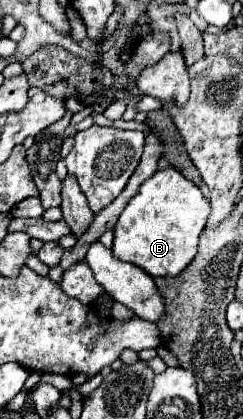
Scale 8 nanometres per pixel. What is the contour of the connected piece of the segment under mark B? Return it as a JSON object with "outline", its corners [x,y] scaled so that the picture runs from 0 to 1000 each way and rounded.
{"outline":[[[716,399],[642,408],[502,504],[469,542],[461,609],[576,637],[617,661],[733,661],[807,609],[815,566],[864,504],[872,489],[831,456]]]}

